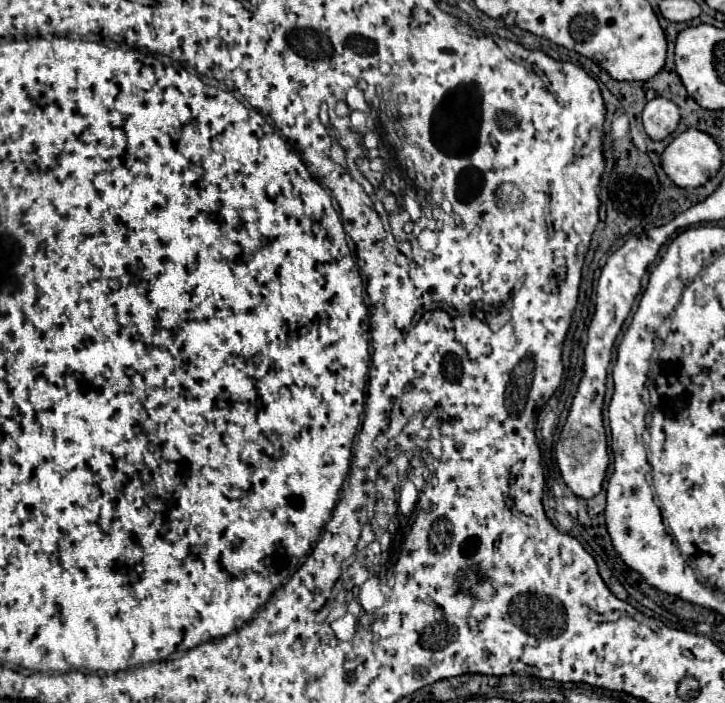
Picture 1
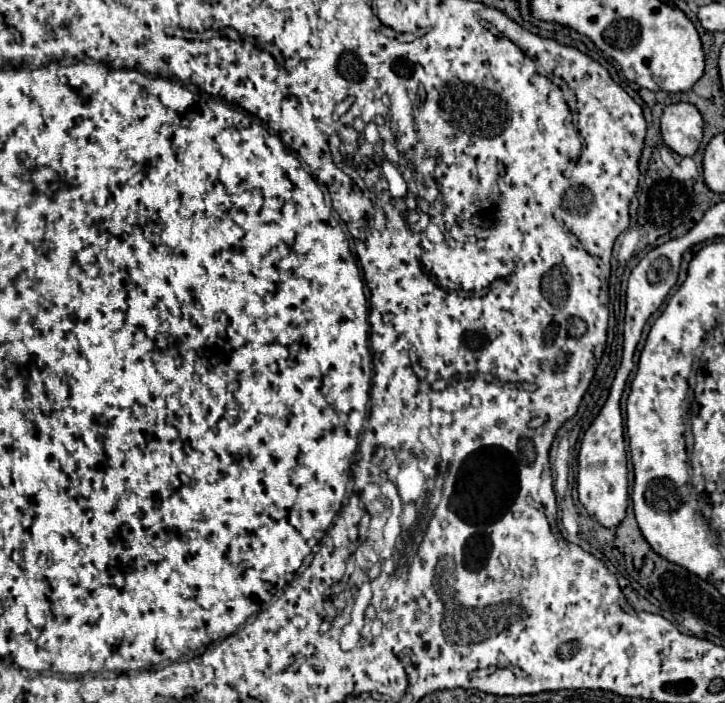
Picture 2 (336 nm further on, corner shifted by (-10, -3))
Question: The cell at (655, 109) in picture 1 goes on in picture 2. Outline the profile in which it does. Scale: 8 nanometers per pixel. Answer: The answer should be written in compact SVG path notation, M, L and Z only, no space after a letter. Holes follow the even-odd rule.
M692 103L668 105L660 117L664 143L680 157L694 155L702 141L702 115Z

